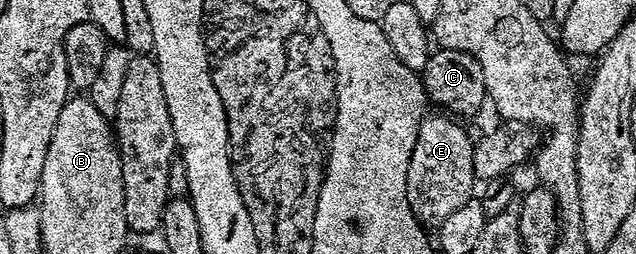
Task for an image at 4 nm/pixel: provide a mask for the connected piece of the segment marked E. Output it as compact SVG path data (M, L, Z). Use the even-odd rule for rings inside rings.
M441 113L436 114L430 114L419 125L415 137L415 149L411 149L411 165L407 165L407 201L409 208L411 213L415 213L415 217L429 229L438 227L451 213L455 213L455 209L459 209L459 205L463 205L475 195L475 180L472 173L474 140L469 138L469 132L464 126L461 128L457 124L460 122L456 118L446 117Z

